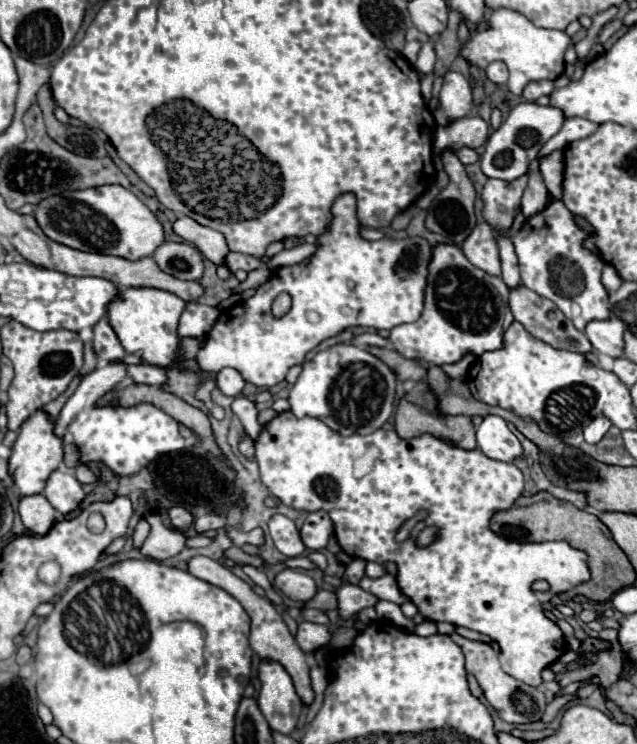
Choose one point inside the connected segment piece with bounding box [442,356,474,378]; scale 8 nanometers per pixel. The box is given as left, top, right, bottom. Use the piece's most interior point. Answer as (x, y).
(460, 368)

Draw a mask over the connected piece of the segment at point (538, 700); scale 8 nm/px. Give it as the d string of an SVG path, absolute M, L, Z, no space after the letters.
M456 632L450 634L450 638L462 648L464 656L466 656L466 670L470 674L476 676L478 684L482 686L484 690L484 696L486 700L490 702L490 706L498 712L498 716L504 720L504 722L510 722L510 724L528 724L528 722L536 722L542 718L544 710L546 710L546 698L540 690L508 676L500 662L498 662L498 656L496 652L492 650L492 646L484 644L484 642L472 642L472 640L466 640L462 636L458 636Z

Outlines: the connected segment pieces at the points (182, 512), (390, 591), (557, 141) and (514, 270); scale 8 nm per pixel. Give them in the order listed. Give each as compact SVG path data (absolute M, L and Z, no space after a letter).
M172 506L166 510L168 518L170 518L170 524L178 530L178 532L186 532L192 524L194 524L194 516L188 508L184 506Z
M384 574L380 578L368 578L366 576L360 580L360 588L374 594L380 600L390 600L394 604L404 604L408 600L408 596L400 590L396 578L390 574Z
M584 118L566 120L564 126L560 128L560 132L558 132L556 136L552 136L552 138L544 144L544 148L540 150L540 156L548 156L548 154L554 152L554 150L562 150L566 144L590 136L596 128L598 128L596 122L590 122L590 120L584 120Z
M498 234L498 246L500 246L500 258L502 258L502 280L508 288L520 286L520 270L518 270L518 258L514 252L514 246L508 236Z

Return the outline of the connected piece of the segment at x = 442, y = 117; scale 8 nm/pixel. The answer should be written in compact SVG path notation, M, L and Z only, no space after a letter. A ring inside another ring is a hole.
M448 70L444 74L444 86L440 92L440 108L434 112L436 120L444 126L478 114L478 106L474 104L472 96L472 84L458 72Z

